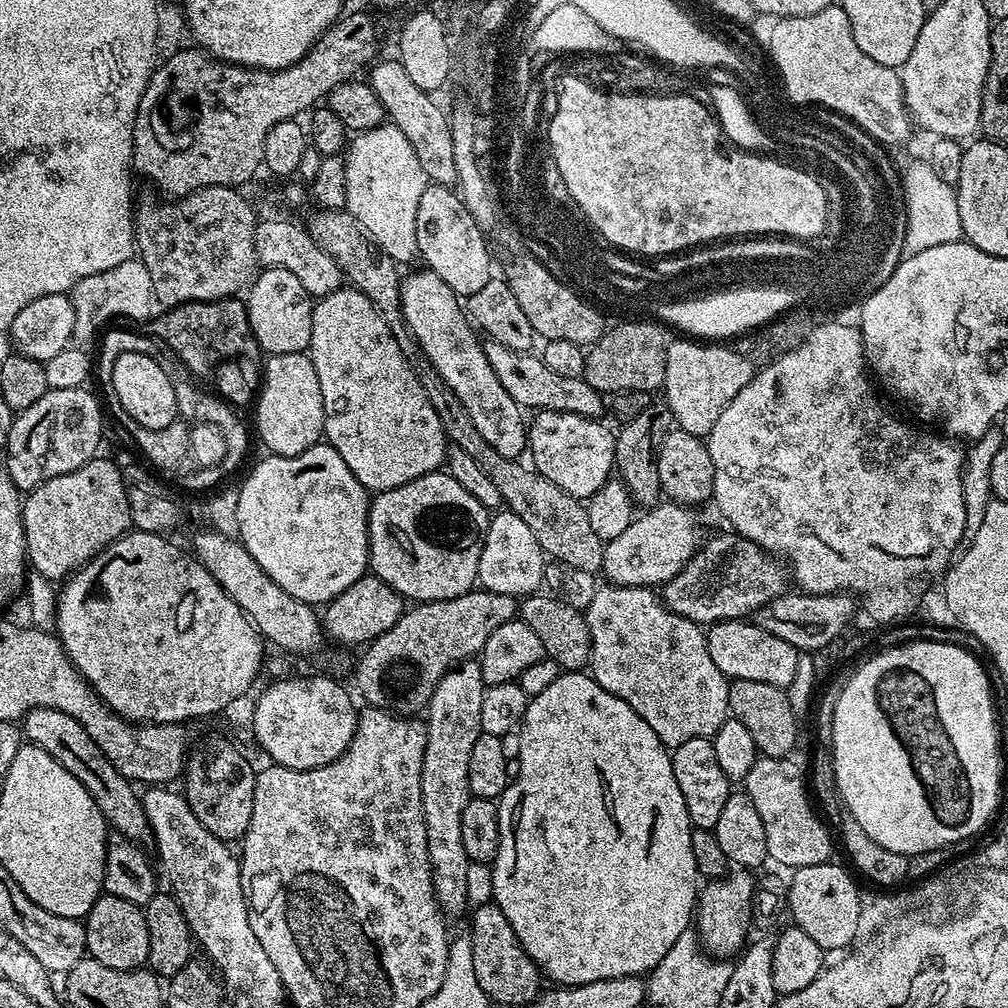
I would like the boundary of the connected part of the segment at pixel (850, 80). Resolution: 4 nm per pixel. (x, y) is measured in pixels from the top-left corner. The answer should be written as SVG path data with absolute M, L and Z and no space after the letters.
M833 6L818 10L818 14L786 16L783 19L788 24L794 24L794 58L804 60L794 64L794 84L790 84L793 96L823 100L828 109L857 124L884 146L900 144L914 132L908 107L904 105L899 71L882 66L882 62L874 62L874 58L862 54L858 42L854 42L854 30L850 30L850 18L846 18L846 10Z

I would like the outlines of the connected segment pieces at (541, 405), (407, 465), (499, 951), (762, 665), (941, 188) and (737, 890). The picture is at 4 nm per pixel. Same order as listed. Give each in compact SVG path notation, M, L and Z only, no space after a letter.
M485 339L483 346L490 366L494 366L494 374L498 374L498 382L502 382L506 394L510 394L510 398L514 398L521 409L578 414L591 420L603 417L603 412L606 412L605 397L596 392L594 386L587 384L583 376L565 378L563 374L550 370L550 366L546 366L539 355L532 356L531 351L512 352L497 340Z
M342 286L330 294L319 297L312 309L312 329L310 330L308 352L314 362L314 370L318 370L318 386L322 386L324 436L327 443L331 444L334 450L338 450L338 454L342 454L342 462L346 462L346 466L350 466L354 478L358 478L358 482L362 482L364 488L373 493L385 492L391 488L402 486L422 474L437 471L445 463L450 441L442 430L442 422L438 422L438 414L434 414L434 406L430 406L430 402L426 398L426 390L422 390L422 382L418 382L410 362L402 354L402 350L394 338L390 326L382 318L382 314L378 314L378 310L370 302L370 298L366 298L366 294L362 294L351 286Z
M488 904L475 907L472 916L472 928L468 930L473 951L474 974L477 975L478 986L488 995L489 1001L496 1004L528 1004L531 1005L542 991L542 973L539 966L524 953L524 947L518 938L509 935L503 927L491 928L488 925Z
M747 619L721 620L719 624L711 625L706 635L710 659L729 681L766 682L770 686L785 690L790 686L790 682L794 682L801 653L794 646L790 646L790 642L782 642L782 638L762 630L757 624Z
M920 158L908 163L905 170L902 170L901 184L907 214L904 256L913 256L933 246L948 245L963 237L956 189L938 177L927 159Z
M732 870L718 880L708 880L705 888L703 885L699 889L694 913L694 931L699 937L704 952L713 957L735 957L749 939L748 928L750 929L752 924L754 891L754 876L753 880L752 876L753 873L748 870Z

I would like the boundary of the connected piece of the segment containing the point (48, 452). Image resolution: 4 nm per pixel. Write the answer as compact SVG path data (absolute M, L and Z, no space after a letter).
M87 387L74 389L49 388L34 406L16 413L16 421L10 426L10 438L3 464L8 468L14 486L27 494L33 488L50 482L62 474L70 474L83 464L89 464L97 455L100 439L104 436L105 413Z

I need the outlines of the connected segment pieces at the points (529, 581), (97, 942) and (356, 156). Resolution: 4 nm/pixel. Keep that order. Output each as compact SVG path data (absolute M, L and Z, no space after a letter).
M500 510L488 521L482 554L478 558L479 587L485 592L510 594L517 598L539 593L544 584L546 555L530 527L509 510Z
M102 894L96 899L88 915L83 917L82 923L86 930L87 955L91 959L102 962L102 966L114 966L114 970L134 970L147 965L150 954L150 930L146 930L146 918L141 905L126 902L126 898Z
M390 122L378 125L377 128L371 128L365 132L353 135L350 143L346 148L346 211L354 214L354 218L358 218L358 222L362 222L362 226L366 226L366 230L370 234L370 238L374 238L374 242L378 242L378 246L382 246L382 250L386 250L386 254L390 254L390 258L394 258L397 265L405 266L413 259L419 257L418 250L418 234L416 233L416 219L418 218L418 202L422 199L422 190L426 190L426 186L430 183L428 175L418 168L406 168L406 164L400 164L404 168L394 168L394 172L390 174L392 178L386 180L384 184L384 194L382 194L382 160L414 160L418 158L414 155L414 146L410 146L410 142L406 142L406 134L402 134L402 130L398 130Z

